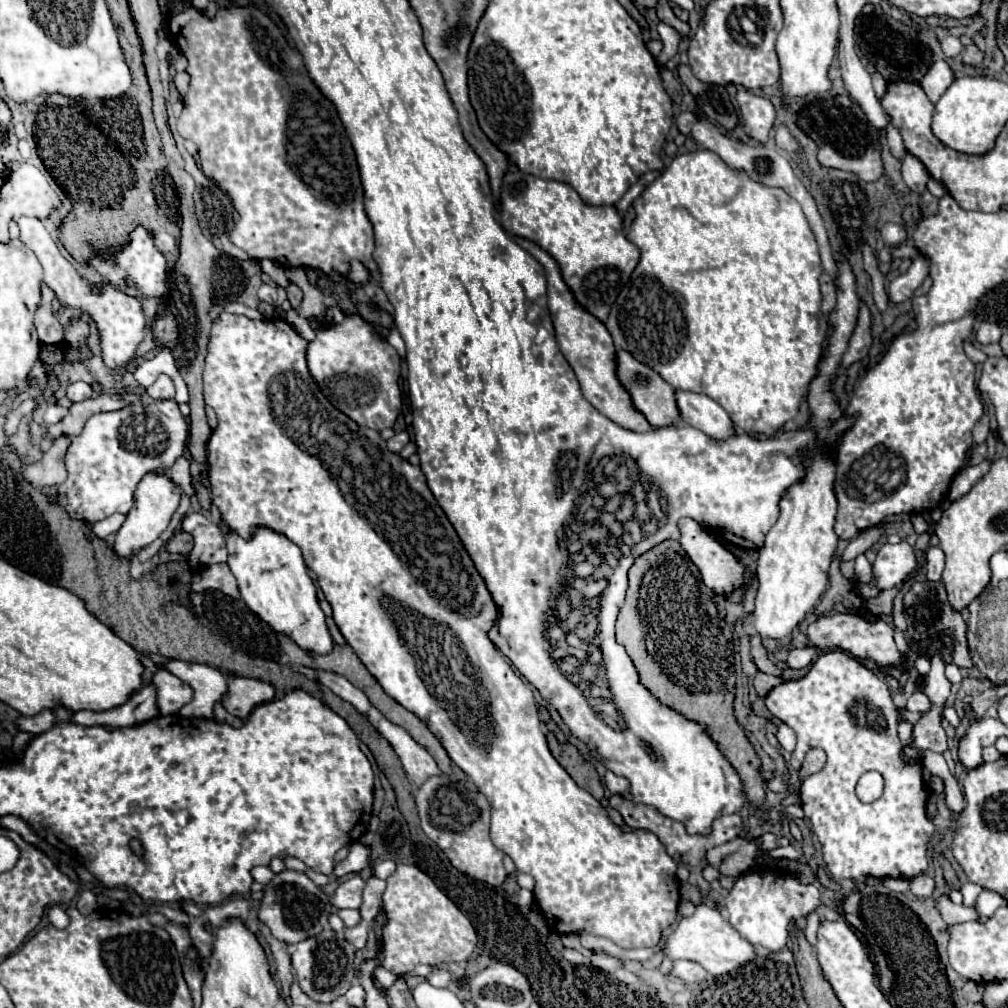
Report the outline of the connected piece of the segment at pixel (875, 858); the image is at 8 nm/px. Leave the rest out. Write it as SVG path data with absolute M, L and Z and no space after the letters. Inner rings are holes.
M827 651L827 653L821 653L821 655L813 661L813 665L811 665L811 669L809 669L809 673L807 673L805 677L801 677L801 679L797 679L797 681L783 681L783 683L777 685L775 689L771 689L771 691L767 693L767 697L765 697L765 705L767 705L767 709L769 709L779 721L783 721L785 725L789 725L789 727L795 731L795 735L797 735L797 749L793 751L791 761L789 761L793 769L799 769L799 767L801 767L801 763L803 763L803 759L805 759L805 753L807 753L809 749L815 749L815 747L817 747L817 749L823 749L825 755L827 755L827 761L825 761L825 765L823 765L823 769L821 769L819 773L809 775L809 777L803 781L803 785L801 785L801 807L803 807L803 811L805 811L805 817L809 819L809 829L811 829L811 833L817 835L817 839L819 839L819 843L821 843L823 861L825 861L829 873L831 873L835 879L847 879L847 877L855 879L855 877L859 877L859 875L871 875L871 877L905 877L905 879L909 879L909 877L927 873L927 841L929 841L931 833L935 831L935 827L933 827L933 823L927 819L927 813L925 813L927 791L921 787L921 767L919 767L919 765L907 765L907 763L903 761L903 749L901 749L901 743L899 743L899 737L897 737L897 709L895 709L895 705L893 705L893 701L891 701L891 693L889 693L889 689L887 689L887 683L885 683L881 677L877 677L873 671L869 671L867 667L863 667L863 665L861 665L855 657L851 657L849 653L845 653L845 651ZM867 771L879 771L879 773L883 775L883 779L885 779L883 795L881 795L877 801L873 801L873 803L861 803L861 801L857 799L857 795L855 795L855 785L857 785L859 777L861 777L863 773L867 773Z

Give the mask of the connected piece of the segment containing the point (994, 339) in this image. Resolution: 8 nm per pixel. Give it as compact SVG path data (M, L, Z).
M985 321L985 323L979 325L975 337L977 337L977 341L979 341L981 345L999 343L999 339L1001 339L1001 329L999 329L997 323L987 323L987 321Z

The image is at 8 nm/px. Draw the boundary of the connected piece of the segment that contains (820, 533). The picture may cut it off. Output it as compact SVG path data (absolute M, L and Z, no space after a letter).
M827 451L811 453L807 455L805 467L805 479L789 487L783 495L779 521L767 533L765 545L759 549L759 589L751 617L757 633L767 639L787 637L805 619L805 615L815 609L815 603L827 589L827 571L837 549L837 535L833 531L837 515L837 499L833 493L833 457Z

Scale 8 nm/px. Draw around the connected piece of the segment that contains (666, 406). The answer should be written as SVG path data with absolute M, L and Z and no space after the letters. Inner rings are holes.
M617 353L617 373L621 383L629 389L633 403L653 427L667 427L677 425L681 421L677 413L677 405L673 399L675 389L669 387L653 369L635 361L629 353Z

